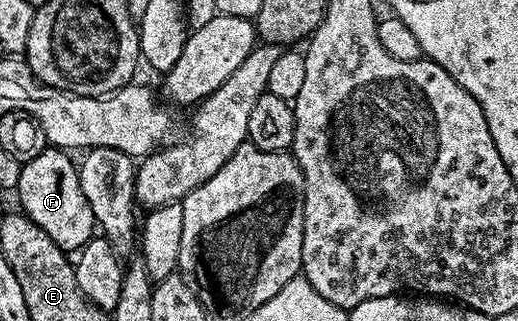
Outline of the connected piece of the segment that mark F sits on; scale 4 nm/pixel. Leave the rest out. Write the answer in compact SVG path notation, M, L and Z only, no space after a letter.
M47 148L32 160L22 163L16 197L22 201L21 209L57 246L67 252L77 252L86 241L95 237L96 223L92 207L80 189L78 167L67 151Z

